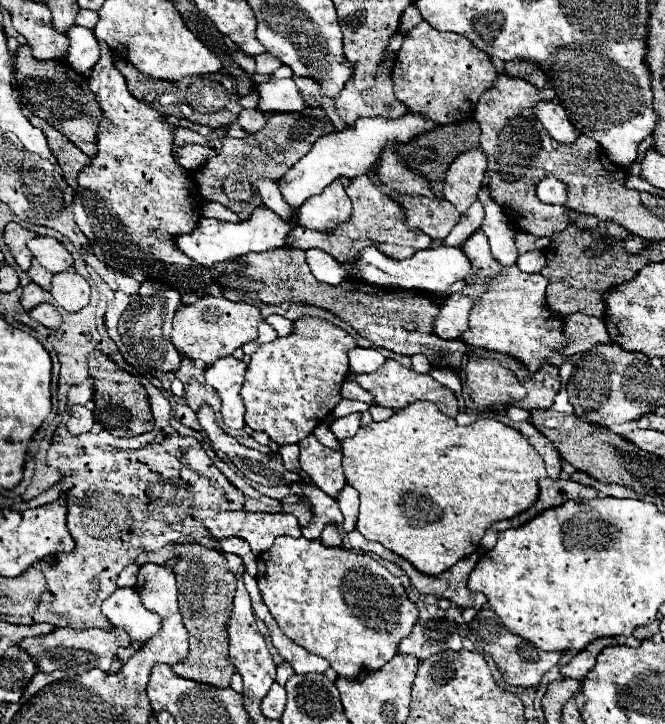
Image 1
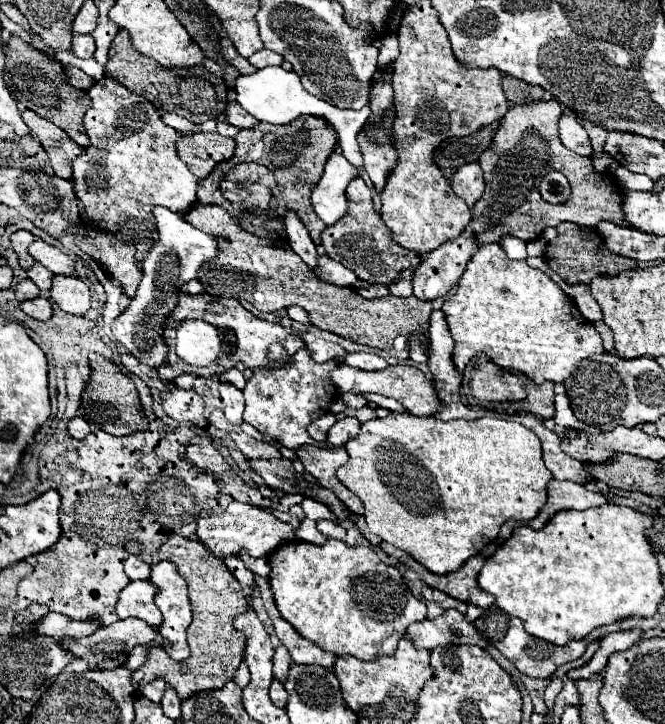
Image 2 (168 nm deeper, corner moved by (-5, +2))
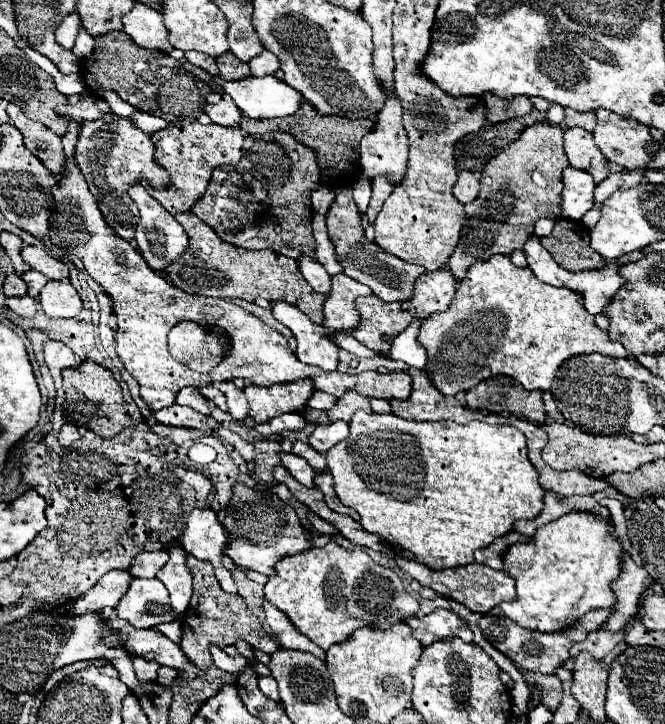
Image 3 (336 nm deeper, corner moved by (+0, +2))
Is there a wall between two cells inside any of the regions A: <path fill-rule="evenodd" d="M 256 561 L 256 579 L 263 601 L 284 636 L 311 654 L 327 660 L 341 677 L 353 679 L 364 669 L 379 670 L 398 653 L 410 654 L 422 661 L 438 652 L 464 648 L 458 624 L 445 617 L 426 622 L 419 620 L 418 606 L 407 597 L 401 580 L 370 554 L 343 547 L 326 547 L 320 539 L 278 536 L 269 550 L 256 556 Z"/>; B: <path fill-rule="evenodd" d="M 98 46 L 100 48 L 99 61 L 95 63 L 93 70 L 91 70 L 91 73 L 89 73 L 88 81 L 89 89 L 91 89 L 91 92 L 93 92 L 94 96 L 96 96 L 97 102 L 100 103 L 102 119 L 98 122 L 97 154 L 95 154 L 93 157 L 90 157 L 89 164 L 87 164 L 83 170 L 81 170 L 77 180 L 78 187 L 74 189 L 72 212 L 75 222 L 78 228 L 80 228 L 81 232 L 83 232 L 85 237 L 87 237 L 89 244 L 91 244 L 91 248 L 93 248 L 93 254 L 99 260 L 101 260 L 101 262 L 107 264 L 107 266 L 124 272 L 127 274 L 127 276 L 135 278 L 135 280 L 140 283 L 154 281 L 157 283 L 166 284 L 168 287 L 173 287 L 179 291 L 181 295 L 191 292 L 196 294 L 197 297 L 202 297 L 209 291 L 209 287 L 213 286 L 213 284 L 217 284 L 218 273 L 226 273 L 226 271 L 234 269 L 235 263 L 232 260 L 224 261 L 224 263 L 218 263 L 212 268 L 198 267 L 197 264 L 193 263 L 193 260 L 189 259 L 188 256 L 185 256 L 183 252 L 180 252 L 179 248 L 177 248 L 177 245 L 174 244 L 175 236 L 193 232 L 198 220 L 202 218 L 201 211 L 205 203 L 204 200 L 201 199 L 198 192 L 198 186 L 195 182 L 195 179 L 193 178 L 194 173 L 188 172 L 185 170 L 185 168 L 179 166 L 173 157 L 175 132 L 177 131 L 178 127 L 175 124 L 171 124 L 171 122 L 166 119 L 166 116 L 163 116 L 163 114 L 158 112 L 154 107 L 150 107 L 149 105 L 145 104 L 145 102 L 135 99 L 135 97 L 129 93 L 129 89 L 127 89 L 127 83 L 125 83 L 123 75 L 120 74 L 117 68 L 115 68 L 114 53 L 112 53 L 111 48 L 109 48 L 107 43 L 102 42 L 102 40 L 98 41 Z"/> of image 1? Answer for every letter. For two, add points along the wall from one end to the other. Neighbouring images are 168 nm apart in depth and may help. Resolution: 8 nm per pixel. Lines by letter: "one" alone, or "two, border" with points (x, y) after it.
A: two, border (418, 619), (412, 629), (398, 644), (398, 652)
B: one

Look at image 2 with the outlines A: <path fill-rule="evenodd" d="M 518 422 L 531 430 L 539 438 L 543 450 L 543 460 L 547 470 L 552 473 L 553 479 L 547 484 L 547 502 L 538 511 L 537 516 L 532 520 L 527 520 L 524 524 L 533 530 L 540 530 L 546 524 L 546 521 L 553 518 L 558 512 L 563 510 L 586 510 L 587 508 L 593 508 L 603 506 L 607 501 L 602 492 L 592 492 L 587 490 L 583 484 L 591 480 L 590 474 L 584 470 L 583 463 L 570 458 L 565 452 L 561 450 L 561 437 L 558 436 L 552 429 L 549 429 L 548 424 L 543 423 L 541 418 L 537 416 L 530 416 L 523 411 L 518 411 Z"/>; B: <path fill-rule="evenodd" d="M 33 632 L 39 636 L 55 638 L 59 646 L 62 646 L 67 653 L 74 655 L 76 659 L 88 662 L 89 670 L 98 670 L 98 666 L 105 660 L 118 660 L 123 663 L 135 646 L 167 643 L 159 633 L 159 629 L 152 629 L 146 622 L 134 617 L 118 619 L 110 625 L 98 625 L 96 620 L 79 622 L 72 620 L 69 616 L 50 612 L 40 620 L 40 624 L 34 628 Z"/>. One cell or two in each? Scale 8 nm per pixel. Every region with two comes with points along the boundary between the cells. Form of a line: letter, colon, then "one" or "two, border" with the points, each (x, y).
A: two, border (553, 479), (571, 480), (582, 484)
B: two, border (99, 625), (88, 635), (81, 637), (66, 635), (57, 640)

